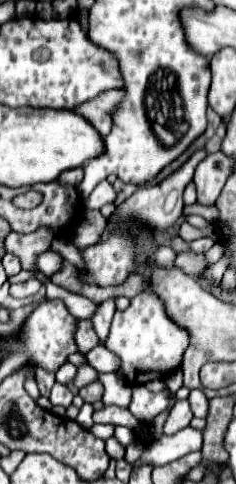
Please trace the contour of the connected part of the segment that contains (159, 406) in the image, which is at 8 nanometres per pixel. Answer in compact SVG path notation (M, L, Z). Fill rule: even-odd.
M133 385L133 397L129 403L129 411L149 423L157 413L163 413L169 405L169 389L161 393L151 393L145 385Z

